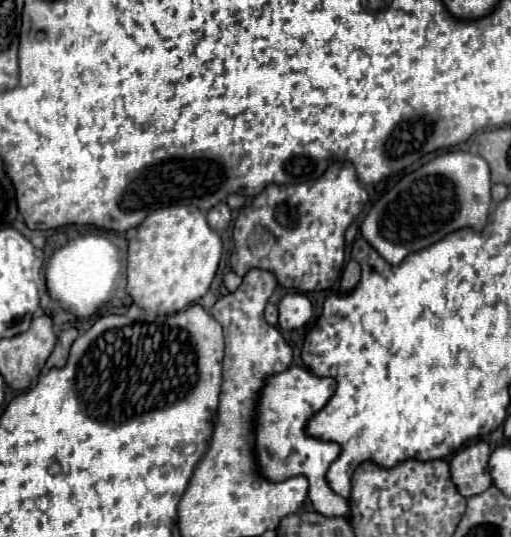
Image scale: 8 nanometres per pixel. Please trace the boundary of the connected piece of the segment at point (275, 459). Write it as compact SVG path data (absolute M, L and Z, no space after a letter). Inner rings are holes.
M297 365L267 378L263 390L259 390L259 402L255 406L255 458L259 472L269 482L283 482L291 476L303 474L309 480L309 496L319 514L350 519L347 500L337 496L325 482L325 472L339 456L339 446L305 434L307 420L327 404L335 386L333 378L319 378L306 367L299 368Z

